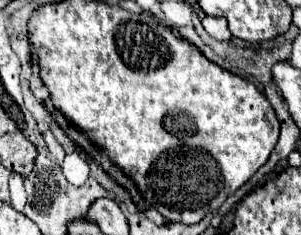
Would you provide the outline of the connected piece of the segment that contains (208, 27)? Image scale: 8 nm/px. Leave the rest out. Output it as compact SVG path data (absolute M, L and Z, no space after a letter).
M206 16L202 20L202 26L204 30L214 38L214 40L222 40L222 42L228 42L232 38L230 30L228 30L228 24L226 24L226 18L210 18Z

